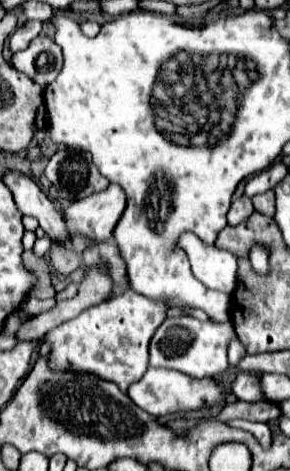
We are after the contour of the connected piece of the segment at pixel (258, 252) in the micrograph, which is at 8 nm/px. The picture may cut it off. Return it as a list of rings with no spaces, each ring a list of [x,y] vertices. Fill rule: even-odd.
[[[255,244],[253,248],[251,248],[251,254],[249,254],[249,264],[253,266],[253,272],[255,274],[259,274],[259,276],[267,276],[267,272],[269,272],[269,248],[265,248],[265,246],[259,246],[259,244]]]

